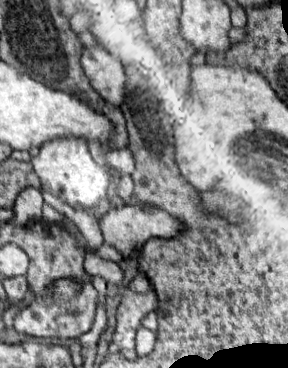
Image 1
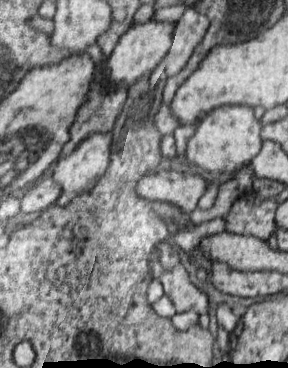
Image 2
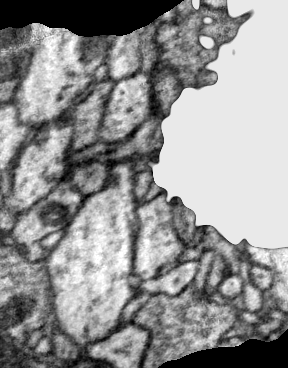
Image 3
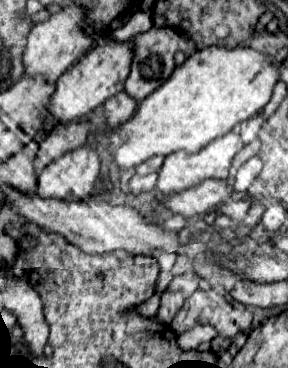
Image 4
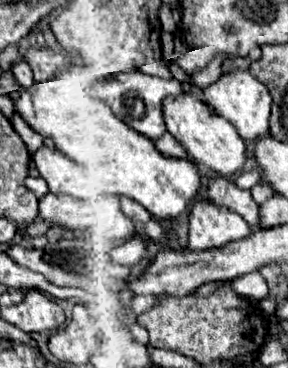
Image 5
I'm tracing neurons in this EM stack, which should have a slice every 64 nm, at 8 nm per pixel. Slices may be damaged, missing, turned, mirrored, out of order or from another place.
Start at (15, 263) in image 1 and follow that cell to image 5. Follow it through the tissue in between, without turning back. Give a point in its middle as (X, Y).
(4, 232)

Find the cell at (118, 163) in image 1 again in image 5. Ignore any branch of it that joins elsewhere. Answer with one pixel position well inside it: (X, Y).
(167, 146)

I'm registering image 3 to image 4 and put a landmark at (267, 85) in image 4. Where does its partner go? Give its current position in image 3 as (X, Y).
(98, 320)

